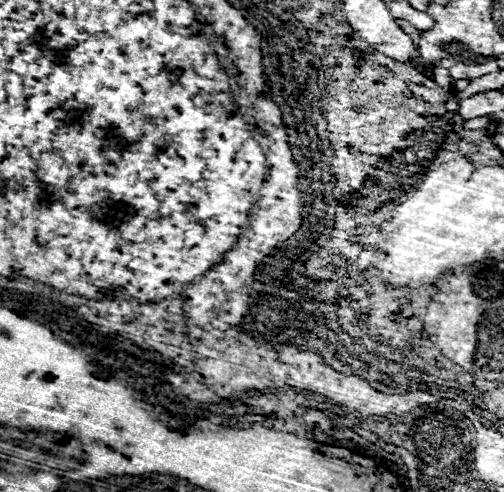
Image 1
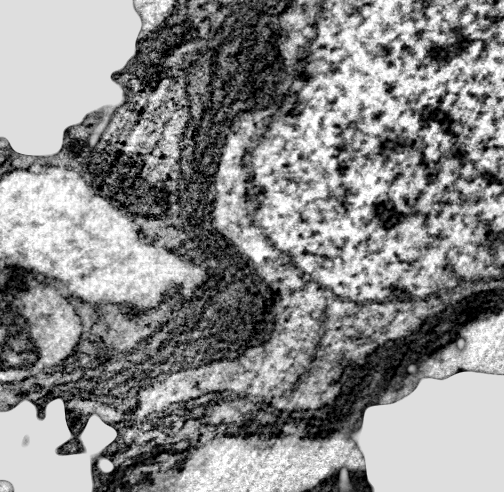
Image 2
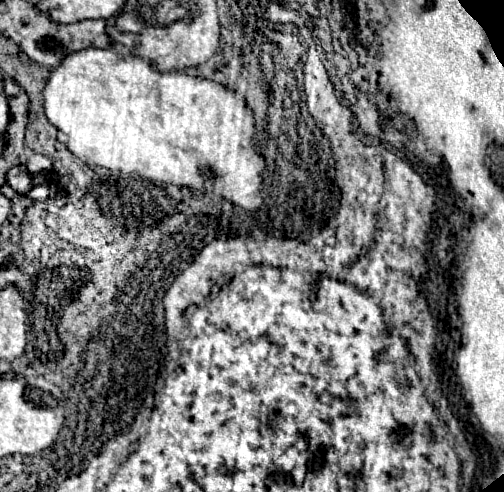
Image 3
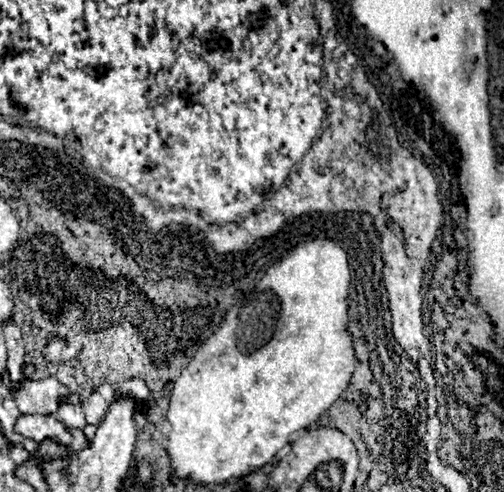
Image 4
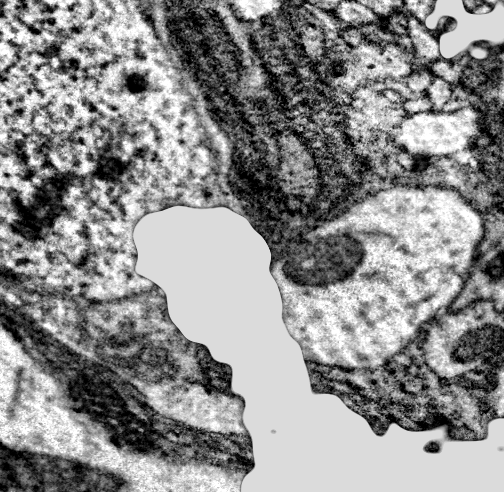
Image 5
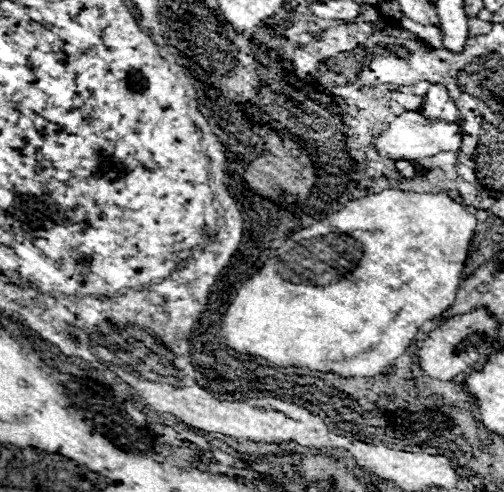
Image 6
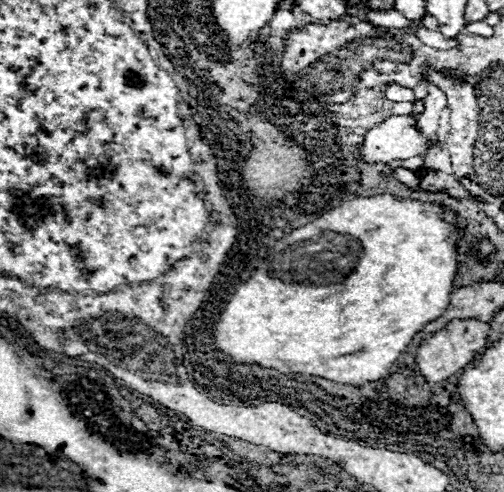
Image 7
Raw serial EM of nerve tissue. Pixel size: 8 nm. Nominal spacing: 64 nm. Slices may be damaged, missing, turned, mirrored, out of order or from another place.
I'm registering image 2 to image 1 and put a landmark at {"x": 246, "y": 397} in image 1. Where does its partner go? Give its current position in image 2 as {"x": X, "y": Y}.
{"x": 257, "y": 397}

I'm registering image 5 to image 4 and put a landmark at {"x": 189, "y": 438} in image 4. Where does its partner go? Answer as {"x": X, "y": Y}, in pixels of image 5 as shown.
{"x": 450, "y": 206}

